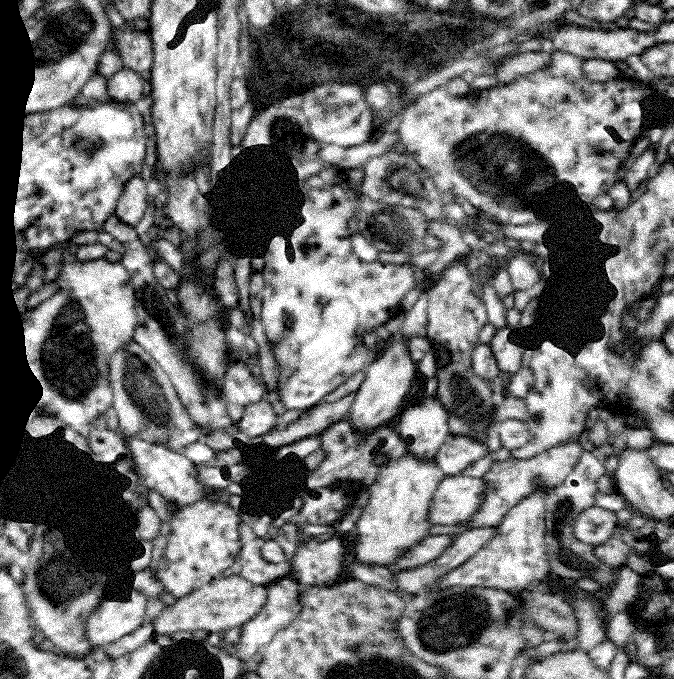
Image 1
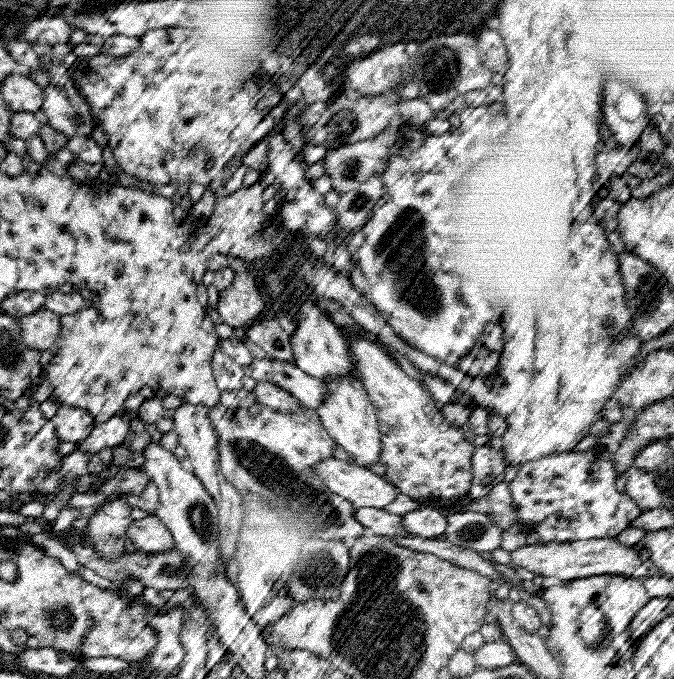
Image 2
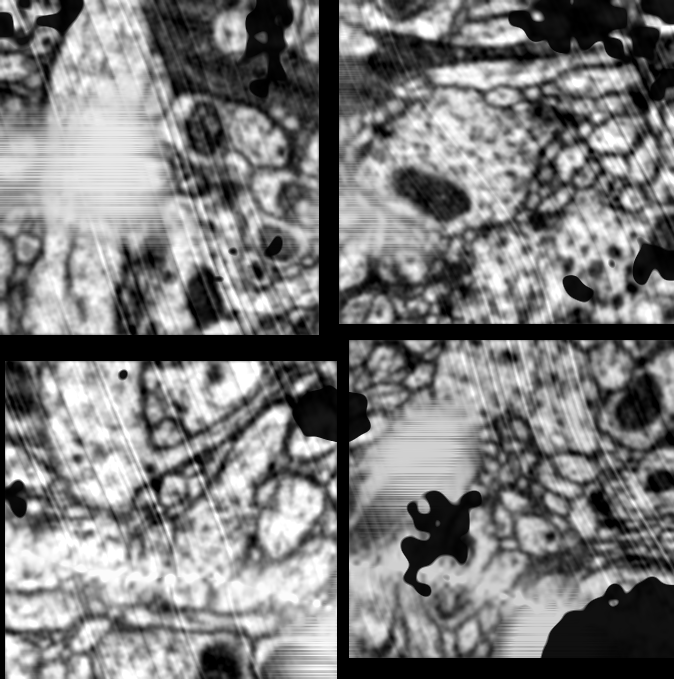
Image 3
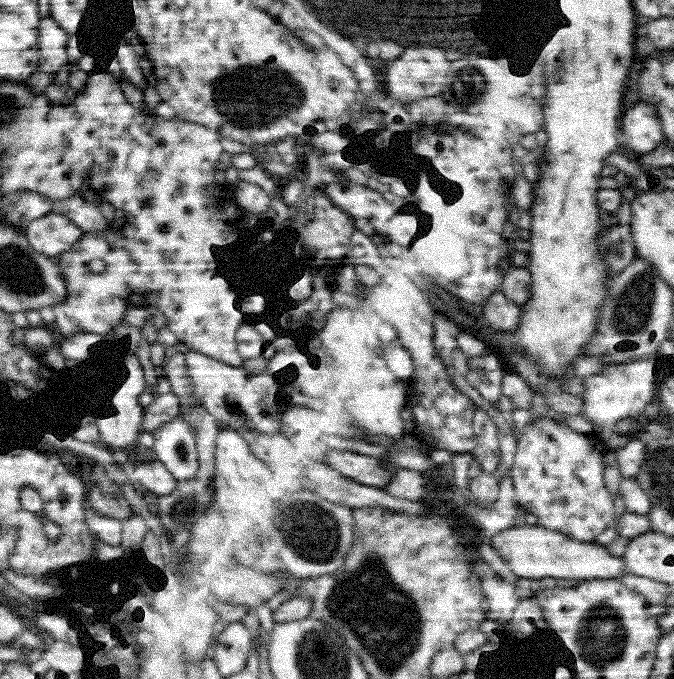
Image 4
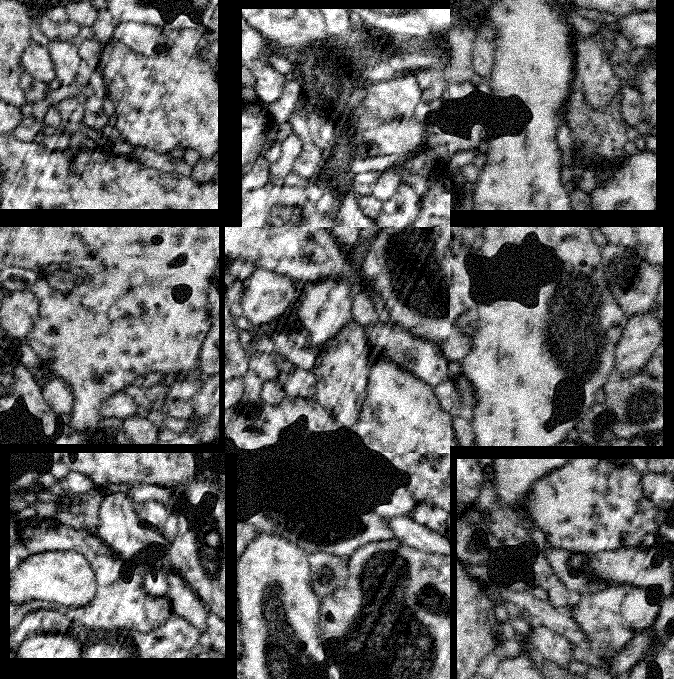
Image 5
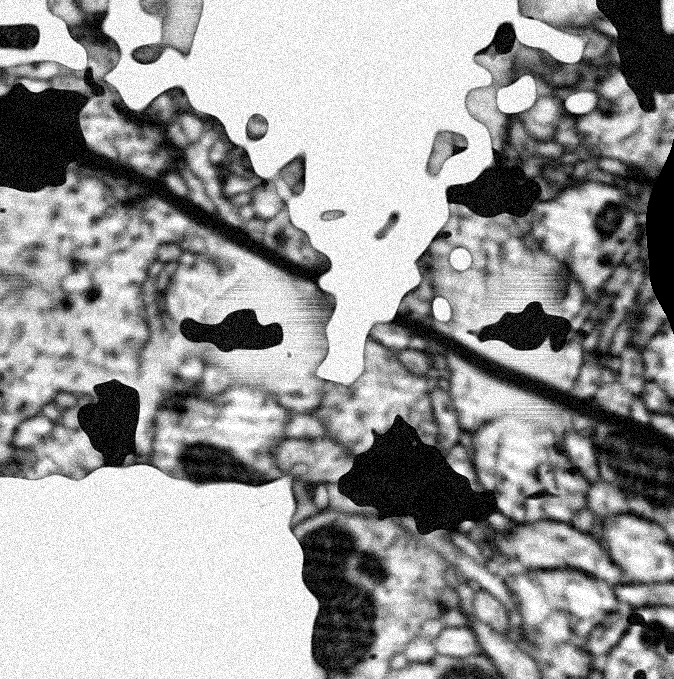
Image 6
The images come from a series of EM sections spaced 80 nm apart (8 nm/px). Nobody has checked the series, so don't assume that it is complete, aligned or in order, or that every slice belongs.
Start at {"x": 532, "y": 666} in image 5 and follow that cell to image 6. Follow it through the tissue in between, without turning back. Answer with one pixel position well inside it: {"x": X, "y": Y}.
{"x": 456, "y": 643}

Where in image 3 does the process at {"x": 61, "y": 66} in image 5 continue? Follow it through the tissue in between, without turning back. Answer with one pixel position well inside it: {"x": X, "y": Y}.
{"x": 573, "y": 156}

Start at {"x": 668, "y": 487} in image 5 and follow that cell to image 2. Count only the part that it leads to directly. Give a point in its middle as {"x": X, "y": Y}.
{"x": 639, "y": 487}

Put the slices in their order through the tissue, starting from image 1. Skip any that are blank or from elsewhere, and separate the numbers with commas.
1, 4, 3, 2, 6, 5

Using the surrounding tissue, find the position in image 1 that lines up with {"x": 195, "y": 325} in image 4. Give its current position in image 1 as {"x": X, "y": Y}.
{"x": 563, "y": 426}

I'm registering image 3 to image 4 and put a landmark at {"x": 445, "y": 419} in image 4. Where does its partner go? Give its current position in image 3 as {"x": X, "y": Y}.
{"x": 208, "y": 544}

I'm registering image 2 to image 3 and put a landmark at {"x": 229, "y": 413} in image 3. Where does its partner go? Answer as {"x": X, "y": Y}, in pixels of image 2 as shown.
{"x": 412, "y": 343}

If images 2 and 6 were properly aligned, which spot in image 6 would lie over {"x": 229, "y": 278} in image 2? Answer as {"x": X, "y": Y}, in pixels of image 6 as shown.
{"x": 176, "y": 265}

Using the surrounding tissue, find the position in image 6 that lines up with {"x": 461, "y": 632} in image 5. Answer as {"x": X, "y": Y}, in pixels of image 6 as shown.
{"x": 403, "y": 593}

